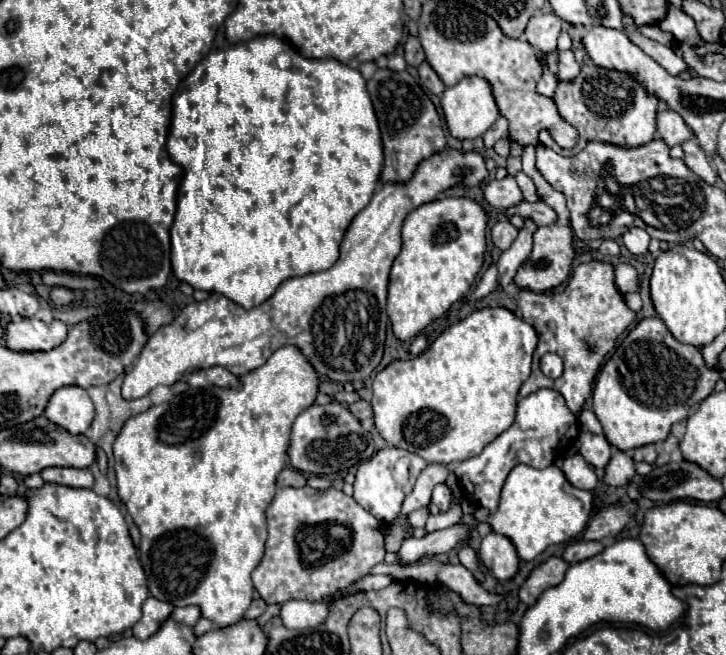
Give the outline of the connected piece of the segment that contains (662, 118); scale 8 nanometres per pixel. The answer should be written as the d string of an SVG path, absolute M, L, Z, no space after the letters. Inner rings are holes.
M673 110L667 112L657 112L657 134L669 144L683 144L685 140L695 138L693 132L689 132L689 126L685 124L685 120L681 120L681 116Z

